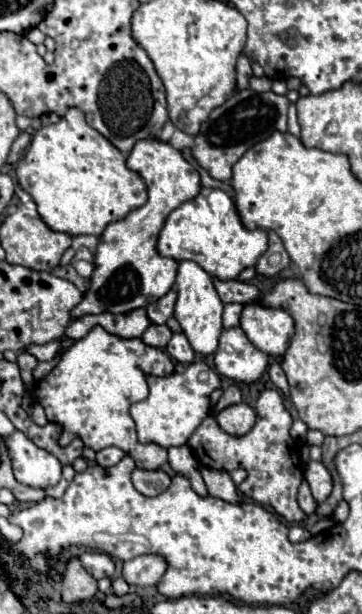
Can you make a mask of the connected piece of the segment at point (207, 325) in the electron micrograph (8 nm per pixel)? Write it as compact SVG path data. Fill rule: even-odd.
M180 261L178 275L176 275L176 307L174 317L180 323L184 335L188 337L192 349L202 355L210 355L216 351L216 341L222 333L222 301L212 285L212 275L208 275L198 263L194 261Z

